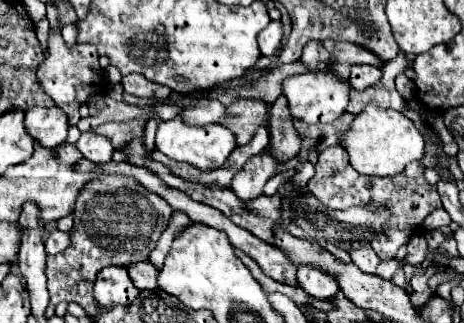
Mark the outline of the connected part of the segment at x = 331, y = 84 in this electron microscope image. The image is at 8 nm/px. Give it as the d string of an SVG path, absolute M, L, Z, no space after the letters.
M330 71L328 73L302 73L302 75L292 75L282 81L282 95L288 101L290 115L298 121L304 123L332 123L338 119L346 105L348 105L348 93L350 93L350 83L334 77Z

